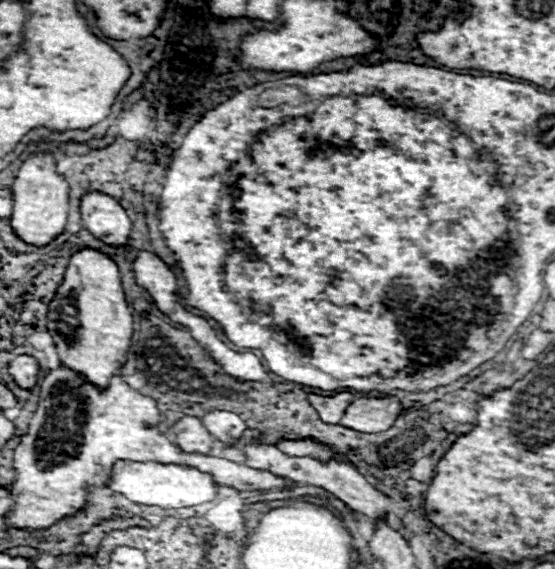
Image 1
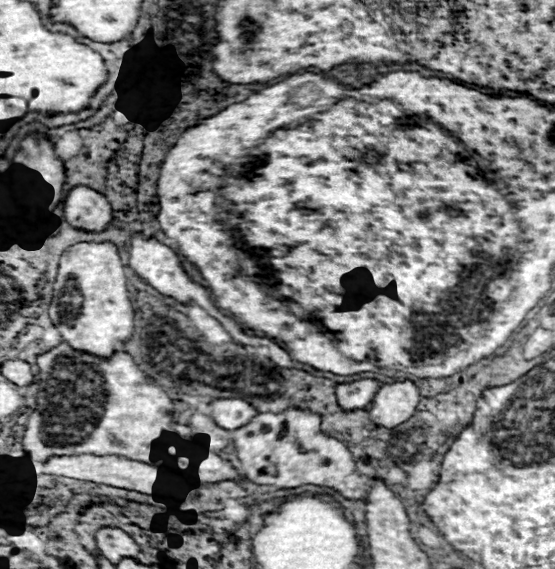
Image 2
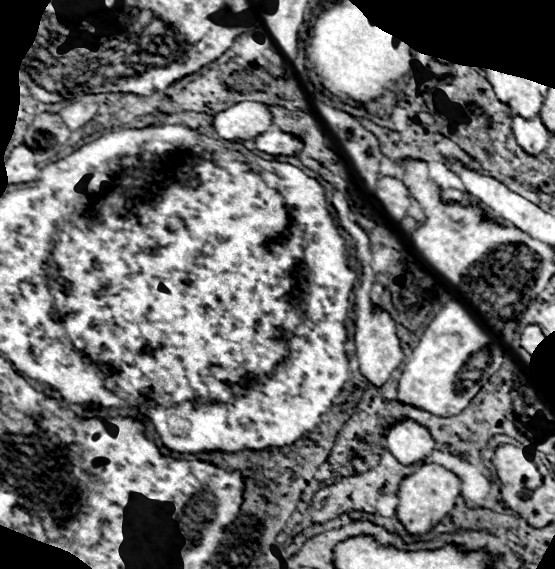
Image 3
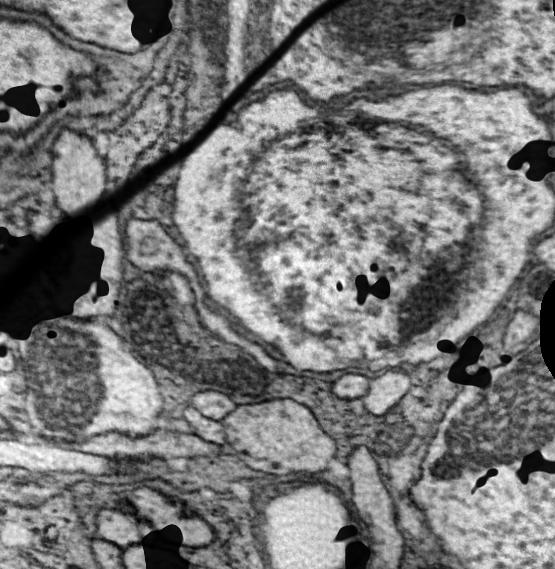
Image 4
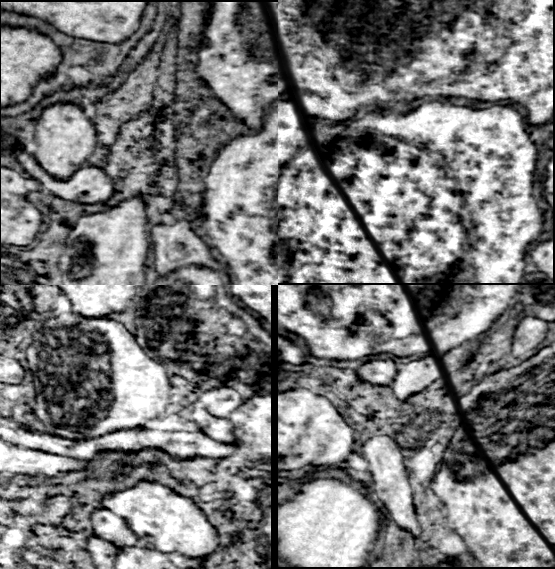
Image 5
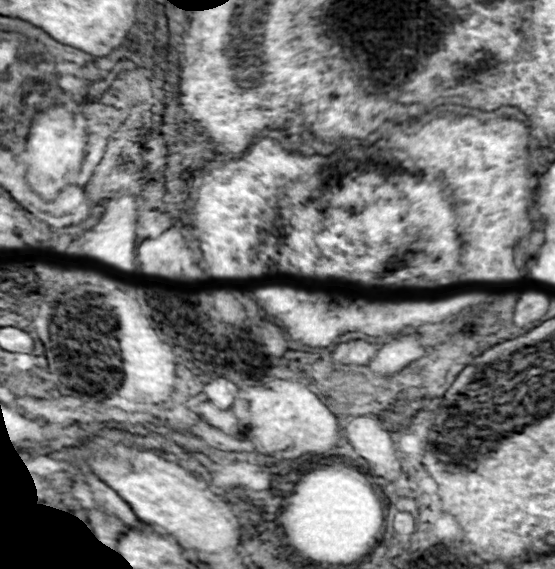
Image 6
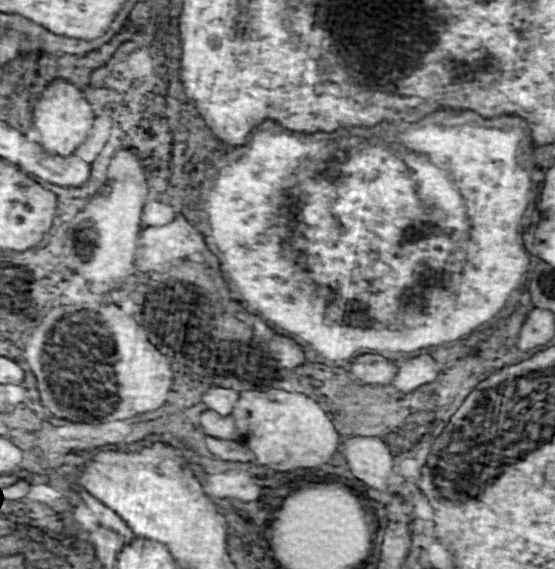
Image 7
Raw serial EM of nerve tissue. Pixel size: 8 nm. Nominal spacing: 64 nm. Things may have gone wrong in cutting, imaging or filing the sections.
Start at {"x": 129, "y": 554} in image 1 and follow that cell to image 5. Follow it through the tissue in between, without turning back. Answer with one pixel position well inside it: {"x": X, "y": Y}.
{"x": 107, "y": 525}

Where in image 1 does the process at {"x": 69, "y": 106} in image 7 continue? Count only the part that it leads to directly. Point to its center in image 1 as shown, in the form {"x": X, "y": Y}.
{"x": 41, "y": 198}

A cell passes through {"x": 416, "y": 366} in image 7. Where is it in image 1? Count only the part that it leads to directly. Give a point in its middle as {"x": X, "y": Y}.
{"x": 368, "y": 415}

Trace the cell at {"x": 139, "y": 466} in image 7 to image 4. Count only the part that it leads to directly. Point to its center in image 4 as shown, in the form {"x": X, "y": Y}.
{"x": 166, "y": 518}

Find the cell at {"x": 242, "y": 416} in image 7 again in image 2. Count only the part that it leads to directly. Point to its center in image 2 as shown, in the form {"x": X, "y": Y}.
{"x": 286, "y": 449}

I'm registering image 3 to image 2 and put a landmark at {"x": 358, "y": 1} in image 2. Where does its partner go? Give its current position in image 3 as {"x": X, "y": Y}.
{"x": 89, "y": 496}

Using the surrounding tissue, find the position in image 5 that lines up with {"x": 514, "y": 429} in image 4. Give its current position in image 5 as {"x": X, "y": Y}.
{"x": 523, "y": 429}

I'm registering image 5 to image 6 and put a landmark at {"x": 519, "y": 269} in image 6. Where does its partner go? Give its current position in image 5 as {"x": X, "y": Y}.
{"x": 518, "y": 253}

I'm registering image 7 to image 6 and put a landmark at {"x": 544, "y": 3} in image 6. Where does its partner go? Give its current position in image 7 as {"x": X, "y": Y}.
{"x": 542, "y": 5}

